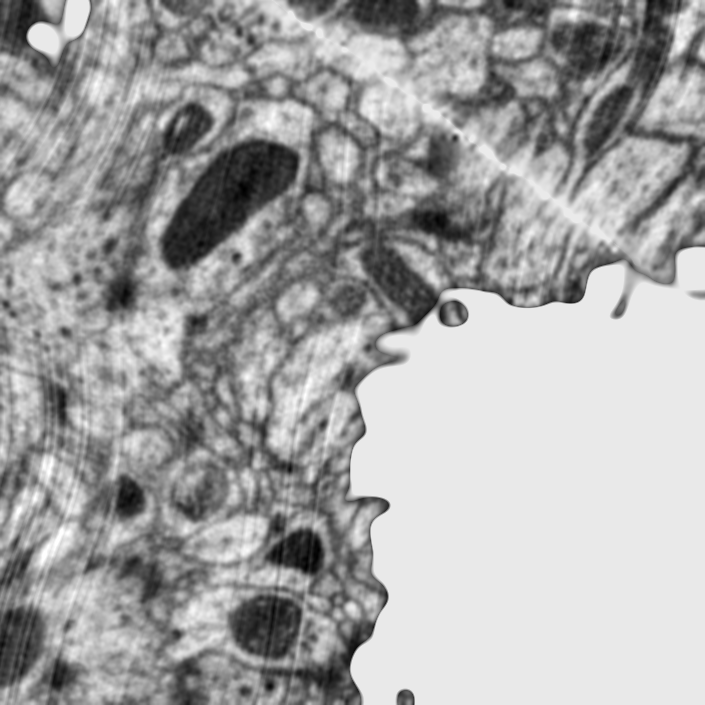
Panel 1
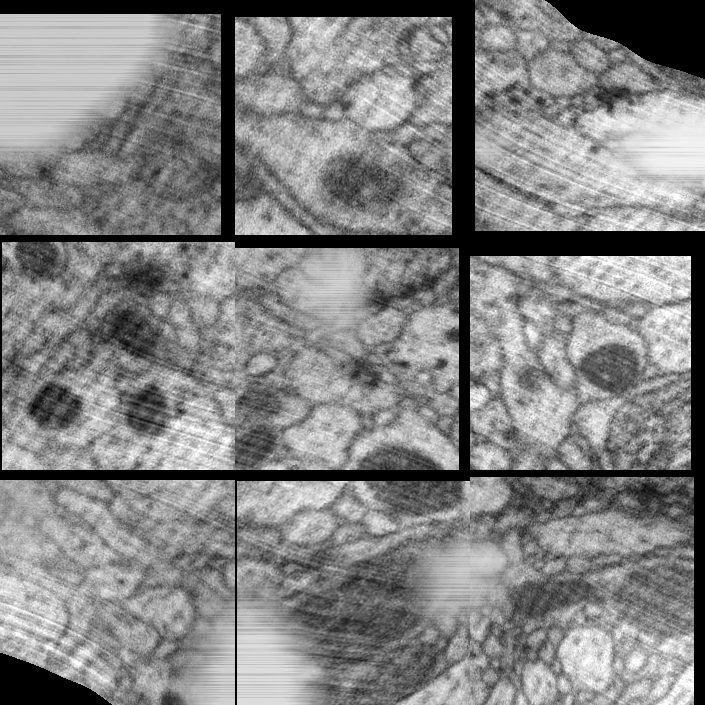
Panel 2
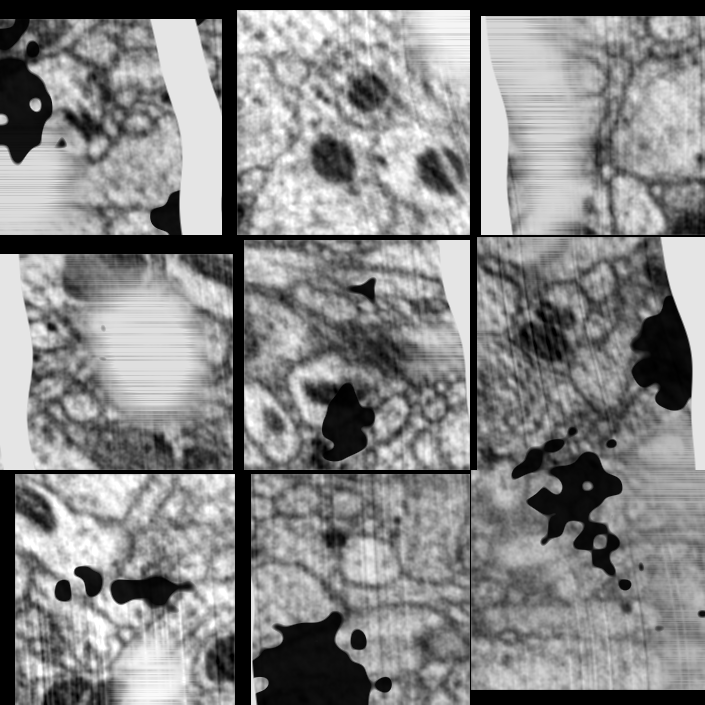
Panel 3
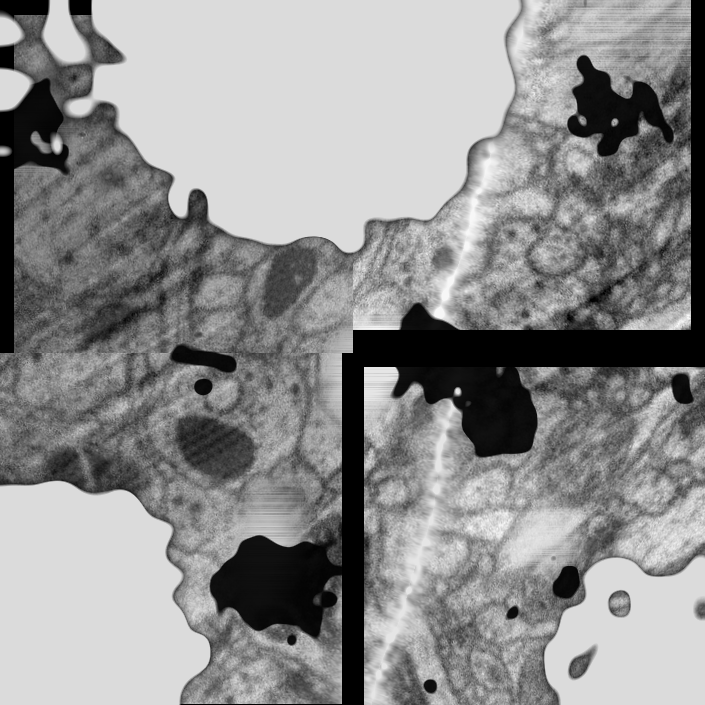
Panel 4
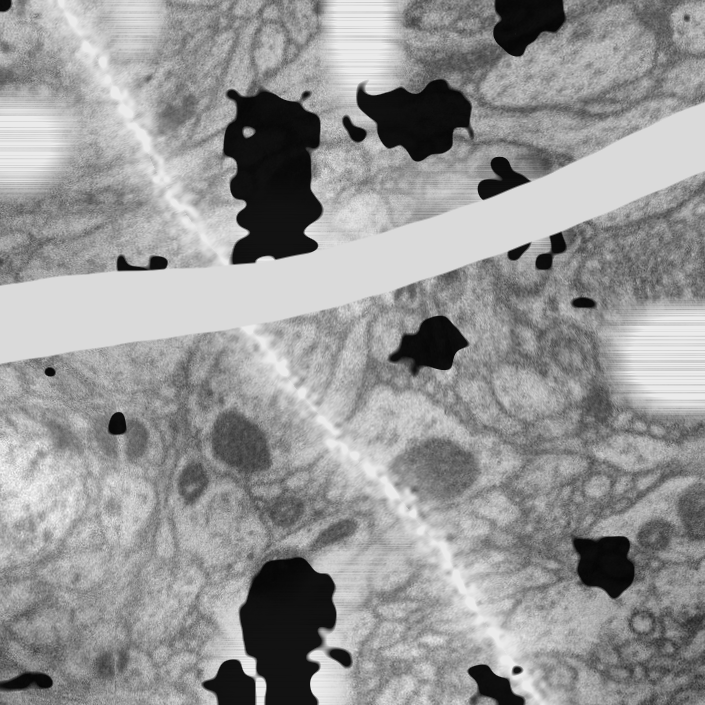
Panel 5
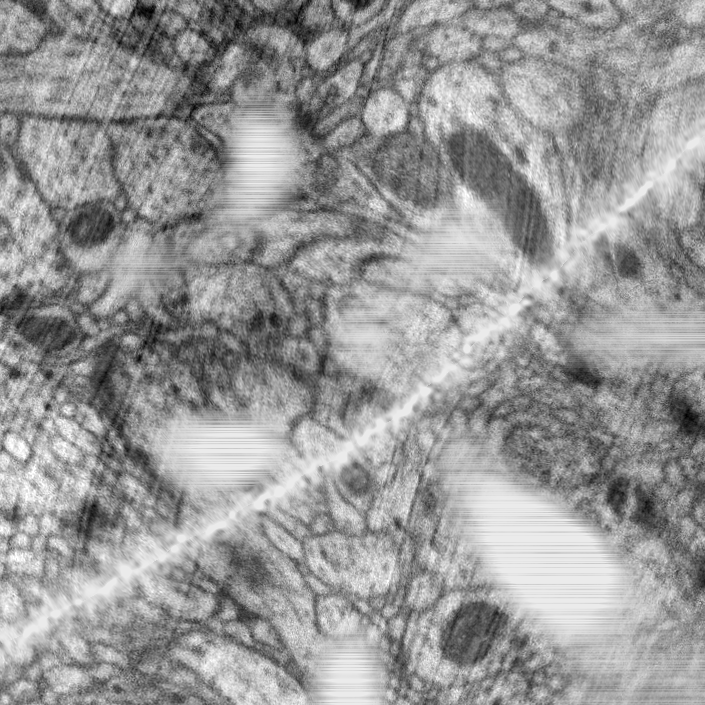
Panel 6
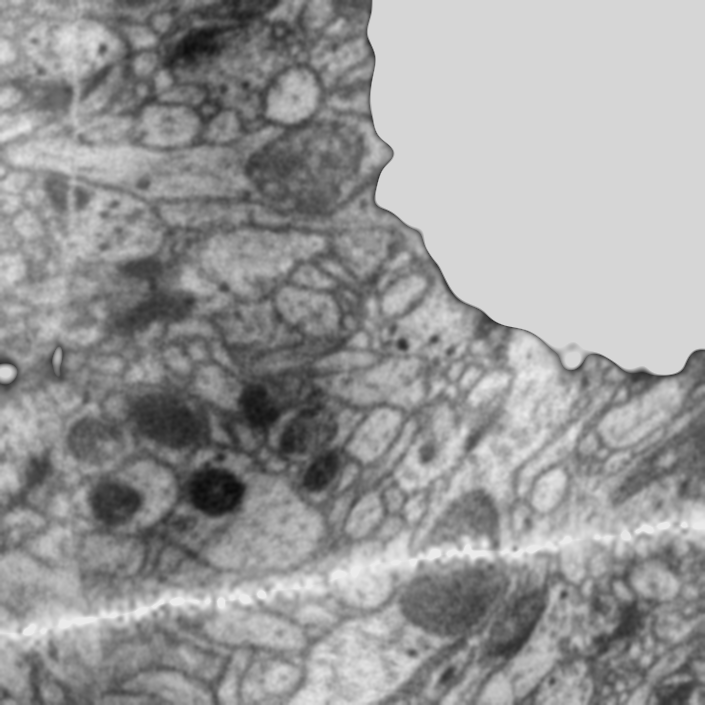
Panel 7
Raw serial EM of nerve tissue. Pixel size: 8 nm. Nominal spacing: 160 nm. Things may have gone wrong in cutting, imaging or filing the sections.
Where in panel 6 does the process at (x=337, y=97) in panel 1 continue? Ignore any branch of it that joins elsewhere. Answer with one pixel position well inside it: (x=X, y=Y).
(x=408, y=81)

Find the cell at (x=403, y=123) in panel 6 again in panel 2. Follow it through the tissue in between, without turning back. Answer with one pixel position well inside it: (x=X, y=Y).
(x=378, y=102)

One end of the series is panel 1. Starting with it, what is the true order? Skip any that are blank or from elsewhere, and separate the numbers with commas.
1, 6, 7, 2, 3, 5, 4

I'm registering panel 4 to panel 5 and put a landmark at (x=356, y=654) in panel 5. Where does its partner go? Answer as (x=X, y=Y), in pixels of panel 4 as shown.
(x=437, y=639)

